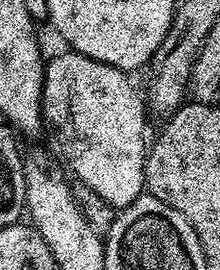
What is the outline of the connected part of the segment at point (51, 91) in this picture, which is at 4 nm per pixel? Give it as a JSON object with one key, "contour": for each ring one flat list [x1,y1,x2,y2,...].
{"contour":[[65,50,59,56,45,61,42,73,42,115,45,123,54,127,58,135,58,144,62,147,62,156,68,167,74,171,74,180,84,182,84,186,92,186,104,202,114,209,121,210,143,195,146,187,146,120,148,121,148,105,143,93,134,89,131,77,121,72,116,66,108,66,104,62,96,62,96,58,88,58,73,50]]}

